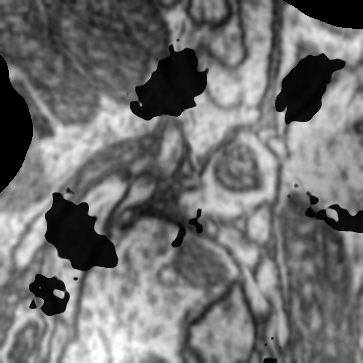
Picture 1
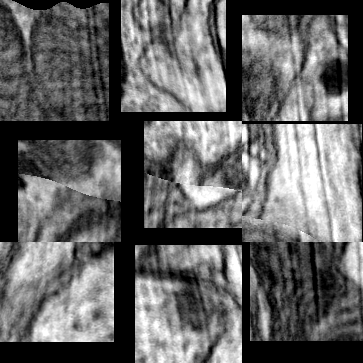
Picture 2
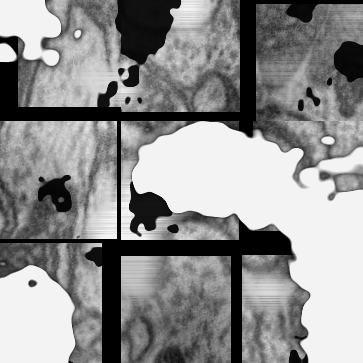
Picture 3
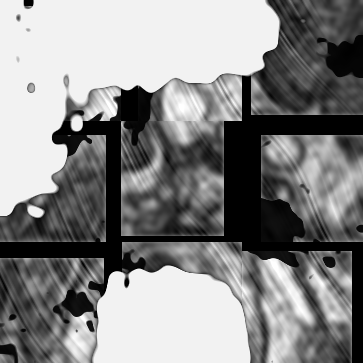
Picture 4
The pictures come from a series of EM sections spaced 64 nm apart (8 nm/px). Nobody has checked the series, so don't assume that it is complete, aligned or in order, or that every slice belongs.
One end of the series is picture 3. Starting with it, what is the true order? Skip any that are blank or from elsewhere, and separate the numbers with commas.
3, 2, 1, 4

